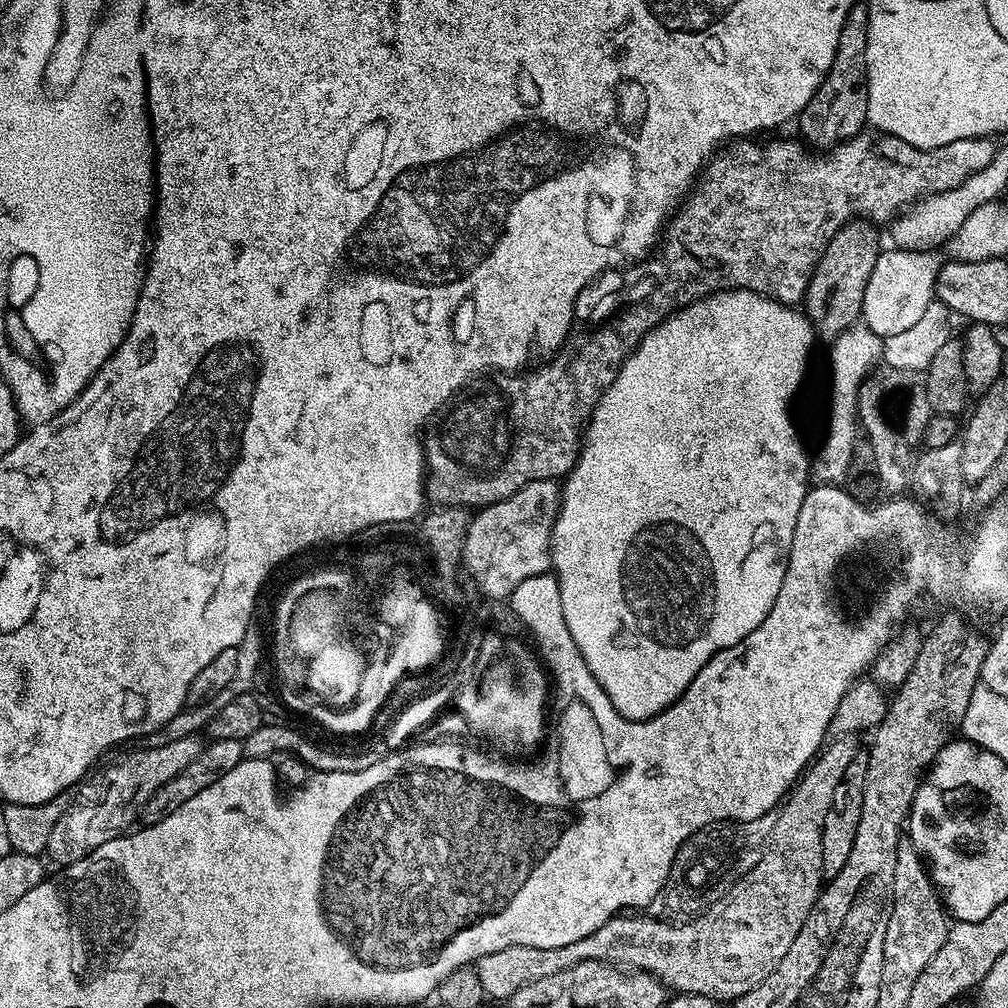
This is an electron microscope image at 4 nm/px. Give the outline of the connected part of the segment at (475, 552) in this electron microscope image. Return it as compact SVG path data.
M539 480L522 486L510 498L486 504L471 517L467 558L472 572L479 576L481 587L493 594L496 602L507 601L512 592L526 578L543 576L552 567L552 527L560 509L561 485L554 480Z

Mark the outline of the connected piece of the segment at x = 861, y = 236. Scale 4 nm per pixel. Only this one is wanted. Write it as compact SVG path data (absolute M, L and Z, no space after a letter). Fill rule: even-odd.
M857 218L841 226L838 234L830 238L812 277L808 279L808 289L804 291L802 301L803 311L819 339L821 336L825 342L836 340L861 319L863 295L882 251L880 232L881 229L871 220Z

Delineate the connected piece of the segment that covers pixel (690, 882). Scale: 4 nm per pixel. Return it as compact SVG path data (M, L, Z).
M855 735L836 736L829 739L819 752L808 756L808 760L804 760L804 764L800 764L800 768L796 768L796 776L792 776L792 780L788 780L788 788L784 788L784 792L780 792L780 796L776 796L776 800L772 800L772 804L768 804L768 808L764 808L764 812L760 812L760 816L716 816L716 820L704 820L704 824L692 828L692 832L688 832L688 836L683 836L680 844L676 844L678 854L674 854L674 859L668 860L666 882L662 882L660 893L650 902L640 904L633 909L624 904L612 908L612 912L608 912L606 923L598 930L594 930L594 934L582 938L582 942L570 942L570 946L558 946L554 950L538 950L538 946L506 946L506 950L494 950L494 954L483 956L482 959L476 961L474 970L478 974L478 982L482 982L485 997L489 1001L506 1002L522 986L526 986L538 978L558 974L562 970L573 968L576 964L587 960L603 960L605 964L627 966L632 970L649 972L664 985L665 989L676 994L735 998L754 990L766 978L770 978L770 974L774 974L778 962L782 962L782 958L786 958L790 946L794 946L794 938L798 938L798 930L802 930L806 918L812 912L812 908L820 896L822 881L825 879L822 870L822 822L826 818L826 810L830 810L830 798L834 798L834 789L838 786L838 782L842 782L842 774L846 774L846 766L850 766L850 758L854 758L854 754L858 751L856 740Z

